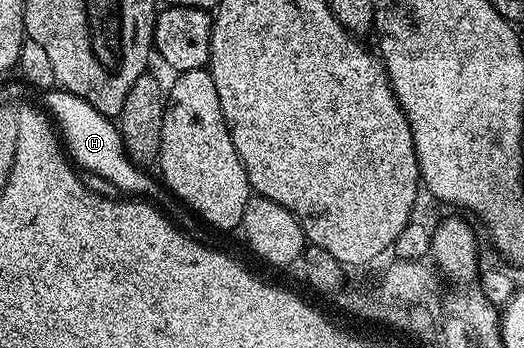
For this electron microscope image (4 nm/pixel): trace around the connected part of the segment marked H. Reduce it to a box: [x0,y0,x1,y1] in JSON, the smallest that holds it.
[41,87,160,199]

